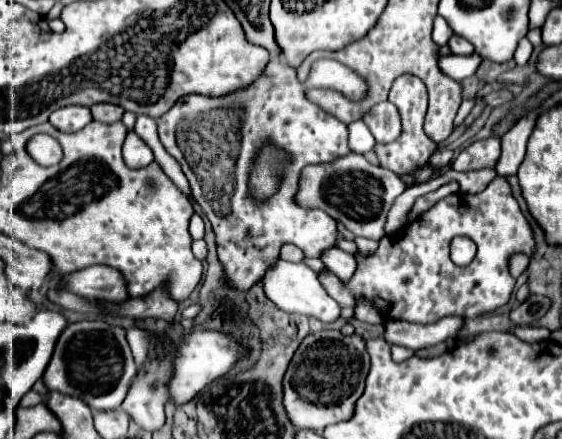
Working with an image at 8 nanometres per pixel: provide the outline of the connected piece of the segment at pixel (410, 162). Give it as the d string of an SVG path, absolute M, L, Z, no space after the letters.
M404 74L400 76L392 90L390 90L390 102L396 104L396 108L400 110L400 120L402 120L402 134L400 138L396 138L390 144L376 144L374 152L376 158L380 162L380 166L392 170L396 176L404 176L404 174L414 174L420 168L426 168L430 164L430 156L436 150L436 144L424 134L422 124L424 124L424 114L426 114L426 106L428 106L428 94L426 94L426 86L420 82L420 78Z

